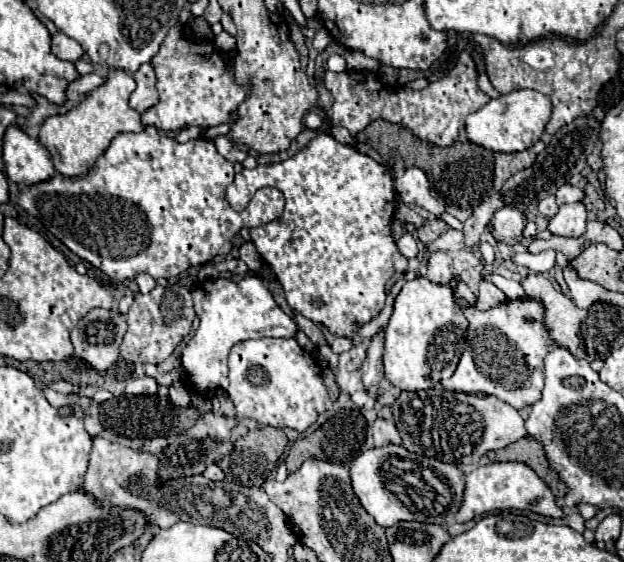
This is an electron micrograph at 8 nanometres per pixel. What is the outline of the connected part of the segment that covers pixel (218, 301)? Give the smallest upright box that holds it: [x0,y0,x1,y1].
[181,274,297,392]

